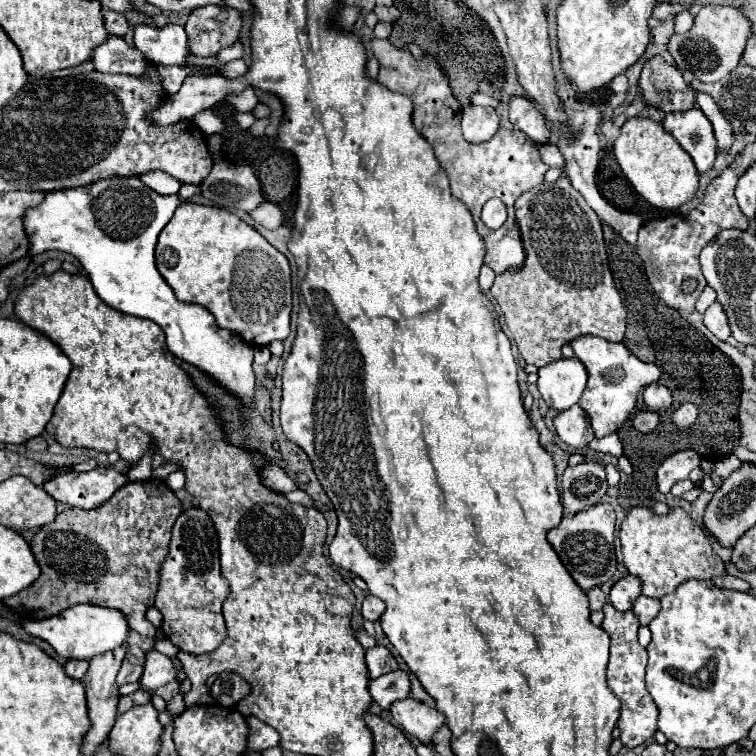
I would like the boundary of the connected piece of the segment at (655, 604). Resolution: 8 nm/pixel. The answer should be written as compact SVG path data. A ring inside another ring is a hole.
M638 596L638 600L634 602L634 608L632 612L636 614L636 618L640 620L642 626L648 626L654 616L658 614L660 610L660 600L658 598L648 598L648 596Z

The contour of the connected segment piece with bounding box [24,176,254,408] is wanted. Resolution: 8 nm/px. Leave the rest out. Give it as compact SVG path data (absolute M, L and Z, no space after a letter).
M106 178L98 180L96 184L90 184L86 188L70 188L70 190L58 190L58 192L48 192L44 202L38 204L36 208L30 208L28 214L24 216L24 226L28 230L30 238L30 254L42 254L46 250L62 250L80 260L84 270L88 272L96 294L112 308L148 318L156 322L164 334L166 334L166 344L168 350L200 368L208 378L212 378L218 386L222 386L226 392L236 396L242 406L252 408L254 404L254 370L252 370L252 354L254 348L248 346L240 336L220 328L214 320L214 316L204 310L202 306L196 304L184 304L180 302L172 288L166 284L166 280L160 276L158 268L154 266L154 246L158 242L158 234L162 228L168 224L168 220L174 216L174 210L178 206L178 196L162 196L150 190L148 186L142 184L140 178Z

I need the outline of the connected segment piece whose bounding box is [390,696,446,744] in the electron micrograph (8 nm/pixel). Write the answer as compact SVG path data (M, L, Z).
M410 696L394 702L390 706L390 712L394 716L394 722L406 734L418 738L422 744L428 744L432 740L432 734L446 722L444 714L440 714L436 708L430 708Z

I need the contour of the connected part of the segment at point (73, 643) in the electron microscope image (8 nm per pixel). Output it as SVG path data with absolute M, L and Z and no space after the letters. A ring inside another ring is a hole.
M74 604L56 616L48 616L42 620L26 620L26 622L22 622L22 628L30 636L46 640L56 650L56 654L64 660L70 660L70 658L90 660L92 656L96 656L100 652L114 650L116 646L126 644L126 636L130 632L128 622L120 612L106 610L106 608L94 606L94 604Z

